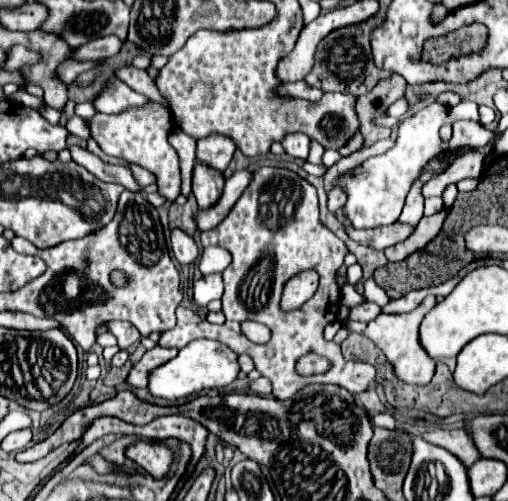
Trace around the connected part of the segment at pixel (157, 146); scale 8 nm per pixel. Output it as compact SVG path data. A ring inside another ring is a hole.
M150 103L146 107L126 109L118 115L96 113L92 119L88 119L88 125L90 125L92 137L96 139L96 143L100 145L100 149L106 155L120 157L128 163L136 163L136 165L148 169L156 177L158 193L162 197L166 197L168 201L174 201L180 195L178 155L166 141L166 135L174 127L174 119L172 119L172 113L166 107L162 107L158 103Z

